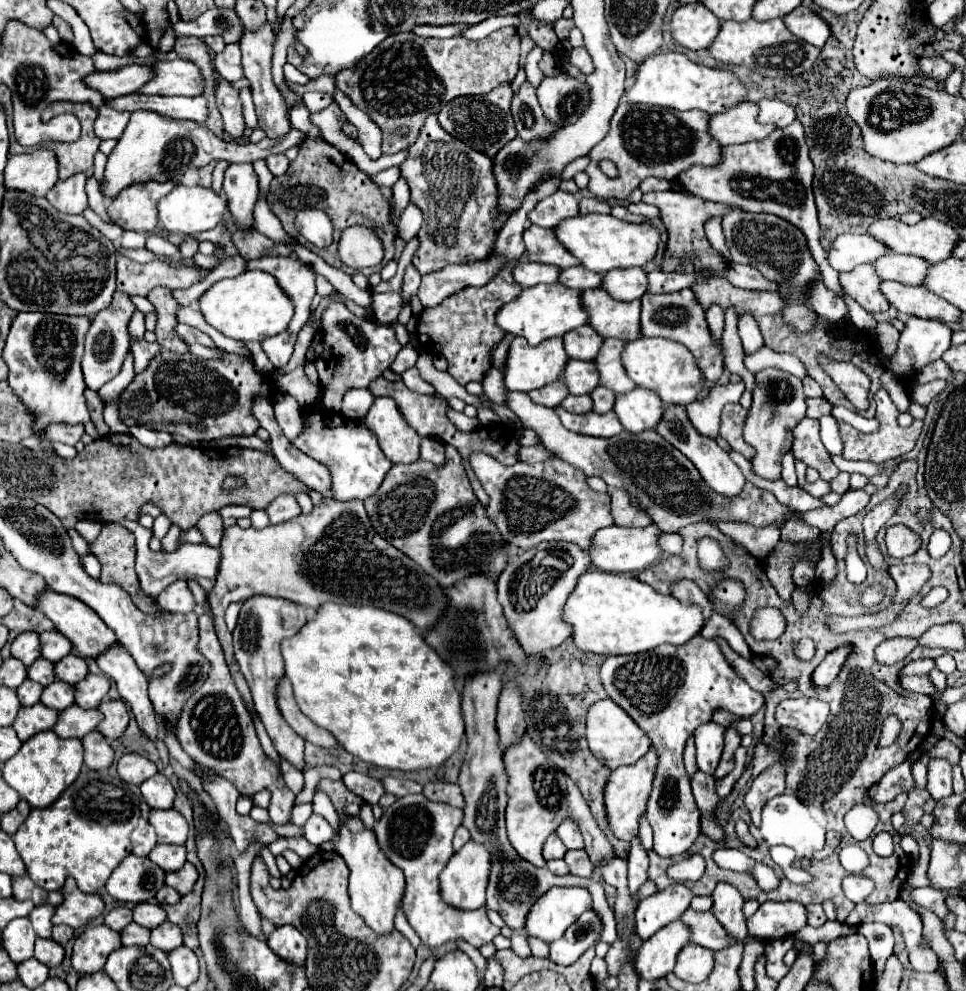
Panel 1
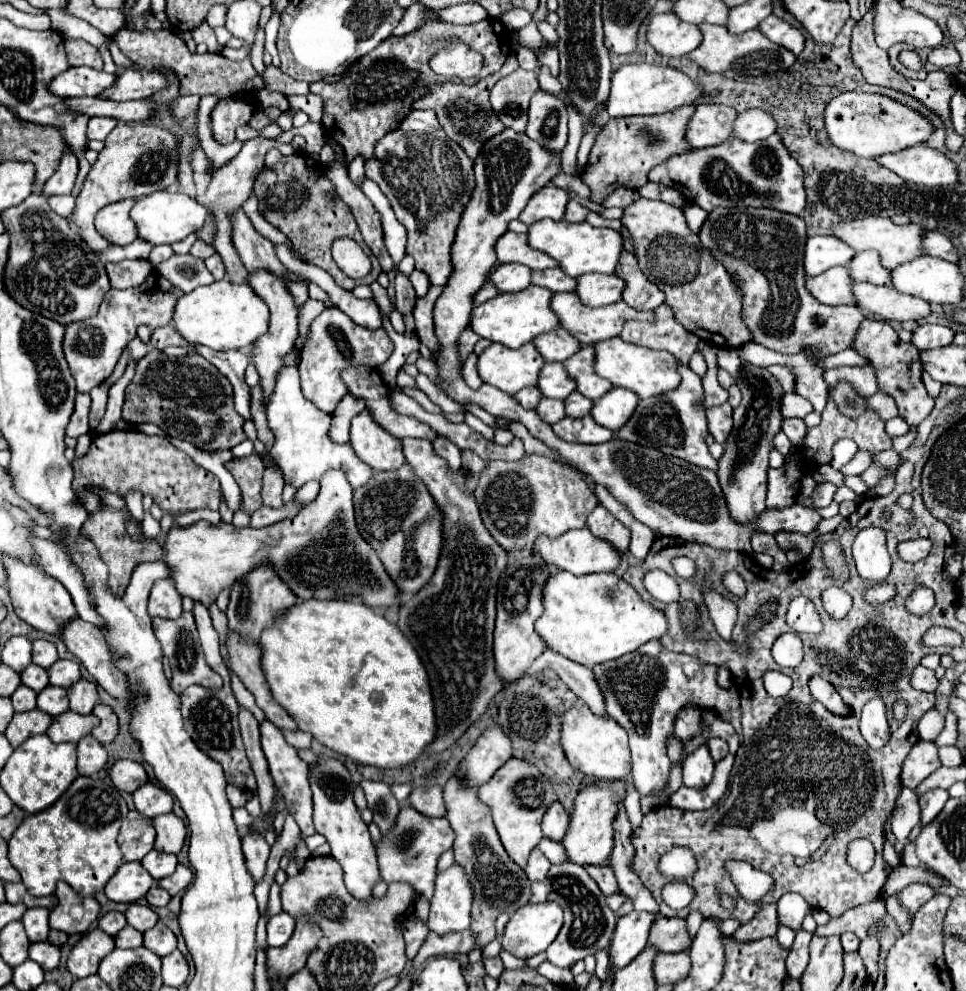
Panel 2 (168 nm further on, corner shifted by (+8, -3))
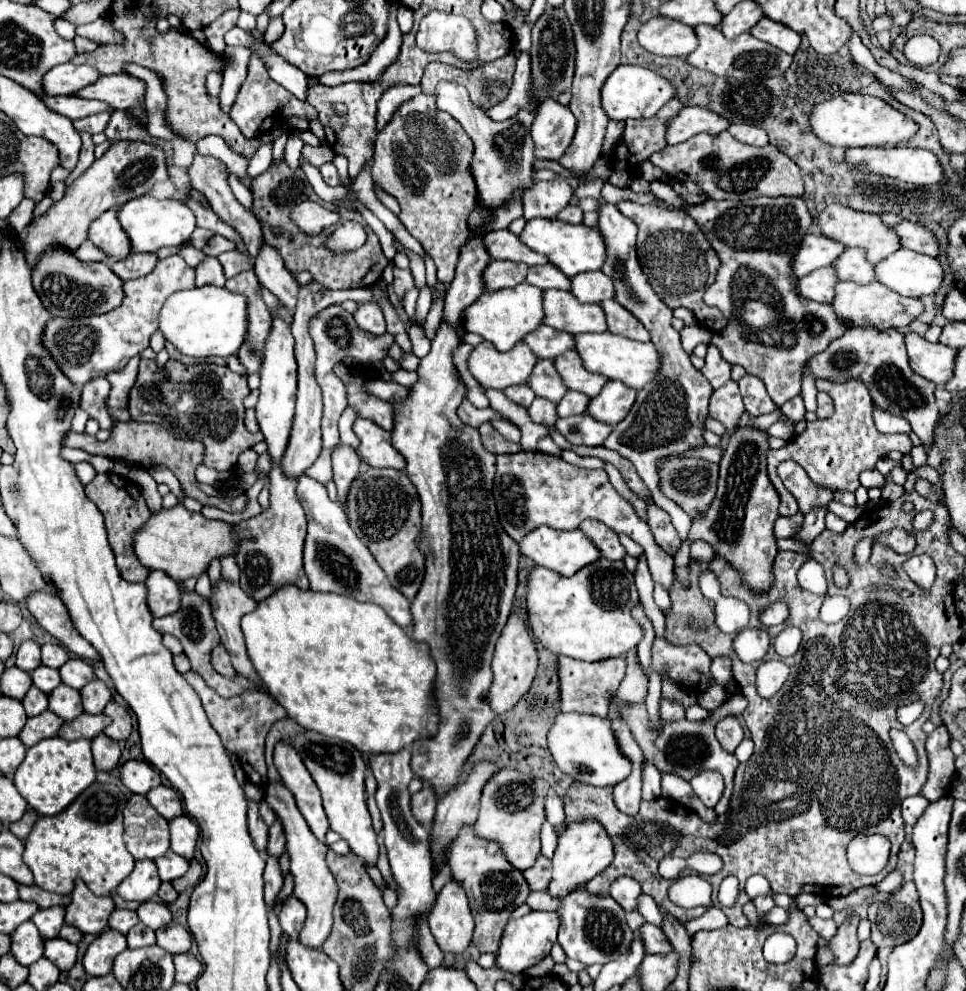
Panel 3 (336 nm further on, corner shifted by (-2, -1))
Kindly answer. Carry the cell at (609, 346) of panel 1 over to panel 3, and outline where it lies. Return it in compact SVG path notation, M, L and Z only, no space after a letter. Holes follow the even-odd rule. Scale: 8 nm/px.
M565 351L563 355L555 357L555 369L567 389L585 393L587 397L597 395L603 389L603 385L607 383L607 379L603 375L589 373L583 367L577 351Z

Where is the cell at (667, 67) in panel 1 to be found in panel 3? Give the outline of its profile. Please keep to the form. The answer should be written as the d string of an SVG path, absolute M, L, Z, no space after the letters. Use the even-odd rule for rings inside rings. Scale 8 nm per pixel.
M619 65L605 81L601 89L601 107L609 119L625 121L625 119L641 119L655 115L669 99L675 97L673 85L653 73L651 69L639 65Z

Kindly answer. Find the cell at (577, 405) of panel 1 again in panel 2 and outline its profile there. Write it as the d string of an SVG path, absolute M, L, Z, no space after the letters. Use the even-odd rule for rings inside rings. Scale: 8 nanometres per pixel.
M543 399L541 405L537 405L535 409L543 421L547 421L549 425L553 425L555 421L561 421L563 417L567 417L565 413L565 405L559 399Z

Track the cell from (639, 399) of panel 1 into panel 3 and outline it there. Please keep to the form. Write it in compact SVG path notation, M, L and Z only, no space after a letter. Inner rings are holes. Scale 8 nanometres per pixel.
M609 379L601 389L601 393L589 399L587 413L601 423L617 425L629 413L631 405L635 403L635 395L637 391L625 387L625 383L617 383Z

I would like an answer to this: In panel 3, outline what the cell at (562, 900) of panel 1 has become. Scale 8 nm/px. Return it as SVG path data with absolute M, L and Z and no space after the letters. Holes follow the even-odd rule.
M531 911L519 919L509 919L497 949L497 967L501 971L517 975L537 965L543 957L549 955L553 943L557 941L557 929L559 929L559 915L549 911Z

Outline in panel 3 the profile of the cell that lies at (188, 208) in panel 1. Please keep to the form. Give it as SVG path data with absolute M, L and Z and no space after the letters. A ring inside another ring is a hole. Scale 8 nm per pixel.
M143 195L137 199L131 199L129 203L121 205L117 211L117 219L123 227L123 231L129 235L131 251L133 253L155 253L161 247L171 245L183 245L189 241L191 233L195 231L195 215L193 211L177 199L155 199L151 195Z

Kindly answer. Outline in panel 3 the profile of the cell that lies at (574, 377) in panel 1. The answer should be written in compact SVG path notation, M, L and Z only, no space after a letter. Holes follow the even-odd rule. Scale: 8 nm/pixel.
M549 359L535 363L535 367L529 375L529 383L525 383L525 385L531 387L537 397L549 399L553 403L559 403L567 391L567 387L561 385L561 377L557 375L553 361L549 361Z

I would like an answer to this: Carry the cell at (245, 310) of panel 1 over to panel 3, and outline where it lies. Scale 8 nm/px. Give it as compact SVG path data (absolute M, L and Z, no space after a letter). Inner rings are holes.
M195 287L191 291L173 293L159 311L159 331L187 357L229 357L245 341L247 333L247 299L225 287Z

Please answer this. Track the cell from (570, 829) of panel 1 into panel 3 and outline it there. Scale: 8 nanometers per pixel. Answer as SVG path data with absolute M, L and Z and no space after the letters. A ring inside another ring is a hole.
M551 789L549 795L545 797L545 817L551 825L559 825L565 821L565 813L563 813L563 799Z

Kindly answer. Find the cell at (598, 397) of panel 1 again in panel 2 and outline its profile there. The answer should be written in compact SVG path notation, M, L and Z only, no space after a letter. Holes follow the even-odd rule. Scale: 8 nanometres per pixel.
M573 391L567 399L565 399L565 411L569 417L585 417L591 413L591 405L593 401L579 395L577 391Z

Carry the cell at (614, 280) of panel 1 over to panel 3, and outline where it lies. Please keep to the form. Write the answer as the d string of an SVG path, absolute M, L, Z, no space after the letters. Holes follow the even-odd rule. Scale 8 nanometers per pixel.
M601 271L579 273L571 277L571 293L579 303L601 303L613 299L613 283Z

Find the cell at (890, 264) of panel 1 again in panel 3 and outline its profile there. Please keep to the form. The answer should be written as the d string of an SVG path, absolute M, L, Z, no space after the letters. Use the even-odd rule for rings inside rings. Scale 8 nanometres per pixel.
M845 249L831 265L835 267L839 281L871 283L875 279L875 265L865 259L865 251L861 249Z

